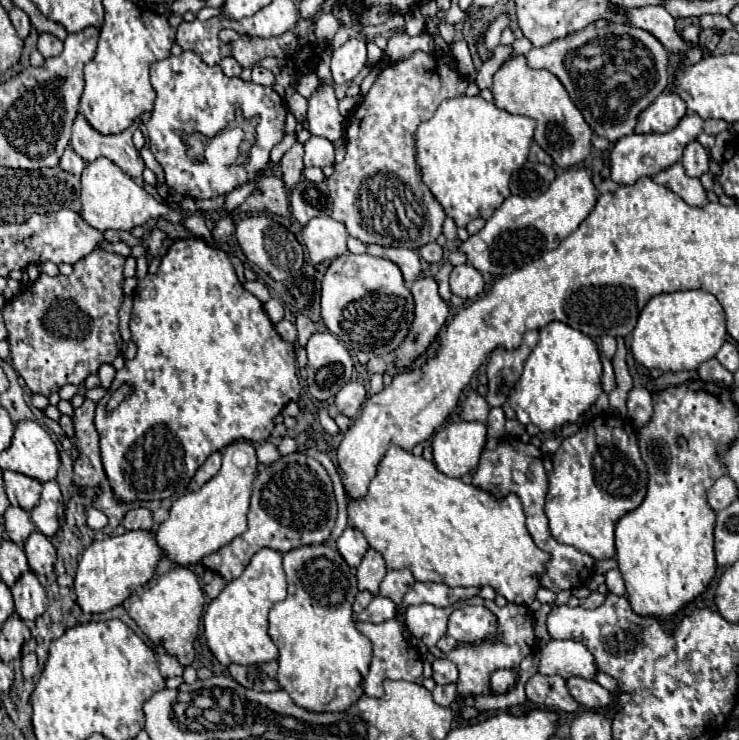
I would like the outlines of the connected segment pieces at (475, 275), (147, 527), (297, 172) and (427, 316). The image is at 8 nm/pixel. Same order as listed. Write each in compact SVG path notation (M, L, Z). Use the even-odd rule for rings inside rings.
M469 263L467 265L459 265L459 267L455 267L451 271L449 285L451 285L451 291L455 295L459 295L461 299L465 299L465 301L477 299L483 293L483 289L485 289L483 275Z
M139 507L139 509L131 509L125 519L123 519L123 527L127 531L151 531L153 529L153 517L151 517L151 511L145 509L145 507Z
M295 143L281 159L281 177L283 185L287 185L287 195L291 197L291 189L299 183L303 173L303 145Z
M419 277L411 285L411 295L415 299L415 319L407 339L397 351L397 369L409 369L413 359L425 353L449 315L449 305L439 297L437 281L433 277Z

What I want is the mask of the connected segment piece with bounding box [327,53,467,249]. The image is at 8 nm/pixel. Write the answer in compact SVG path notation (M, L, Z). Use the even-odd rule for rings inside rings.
M413 53L409 59L401 59L389 65L373 83L369 93L363 97L357 111L347 119L347 153L345 159L333 165L333 175L327 179L327 187L333 197L333 219L341 221L351 237L357 237L365 245L377 243L385 247L405 247L421 249L423 245L437 239L445 219L443 207L437 203L429 187L421 181L415 165L415 145L413 135L419 123L429 121L439 103L455 95L463 95L467 81L449 65L443 57L433 57L425 53ZM437 63L445 63L445 81L437 75Z

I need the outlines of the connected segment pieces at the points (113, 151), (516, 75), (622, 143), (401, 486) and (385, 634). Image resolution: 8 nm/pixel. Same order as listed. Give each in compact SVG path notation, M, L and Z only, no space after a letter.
M79 113L77 119L75 119L75 123L73 123L71 147L87 163L95 161L97 157L107 157L113 163L117 163L129 177L139 179L141 173L143 173L143 169L145 169L145 163L143 163L139 151L133 145L132 135L134 130L138 129L140 120L150 115L150 113L142 114L123 133L117 133L117 135L101 135Z
M525 57L509 59L493 77L493 97L499 109L505 109L513 115L527 115L537 121L535 141L543 151L547 151L555 165L567 169L581 163L591 151L593 129L583 119L581 111L575 107L571 97L567 95L561 81L549 71L529 69Z
M687 113L679 125L669 133L649 133L649 135L627 135L619 139L611 151L611 179L621 185L633 185L639 177L655 177L659 171L669 169L683 157L683 149L697 139L703 131L703 119L695 113Z
M389 445L385 457L377 467L377 475L369 483L365 497L347 497L349 525L359 529L369 545L379 551L389 569L409 569L417 581L437 581L449 587L483 587L491 585L497 593L505 595L509 603L531 605L539 581L533 575L543 573L549 555L533 543L525 527L521 501L515 495L495 499L493 495L463 483L461 479L447 477L435 463L417 457L399 445Z
M391 619L381 625L375 623L361 623L355 621L357 629L371 641L373 645L373 661L369 667L369 675L363 683L363 691L369 697L381 697L383 691L383 681L385 679L401 679L401 681L411 681L411 683L423 683L423 663L419 653L411 647L411 643L405 639L405 621L403 619Z

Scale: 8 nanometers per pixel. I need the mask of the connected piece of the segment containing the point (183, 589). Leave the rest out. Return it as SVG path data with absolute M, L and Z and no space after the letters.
M173 567L157 579L153 587L141 589L129 599L129 617L139 625L139 629L151 639L155 647L163 647L167 655L175 657L181 665L191 665L195 657L193 641L199 631L201 615L205 607L205 595L199 587L195 573L187 567Z

